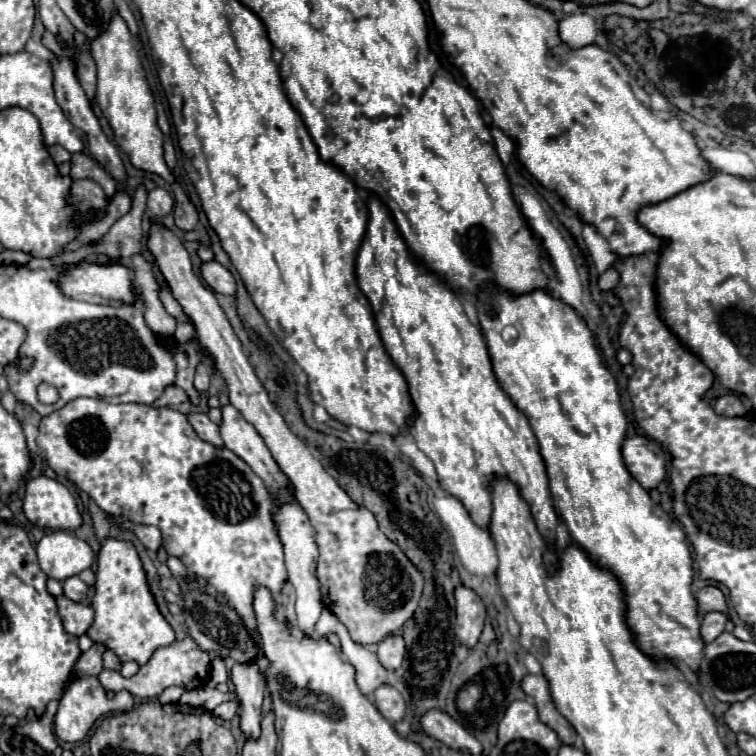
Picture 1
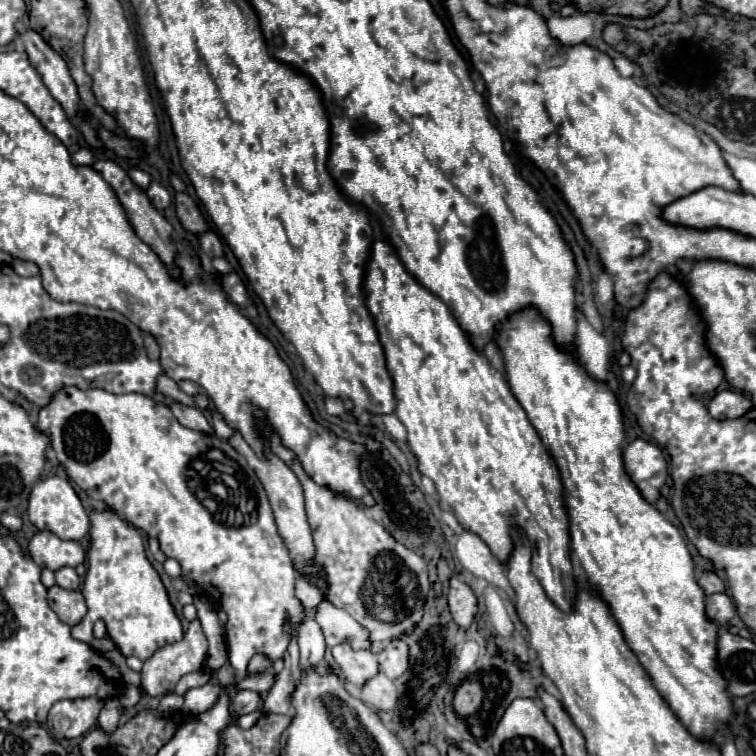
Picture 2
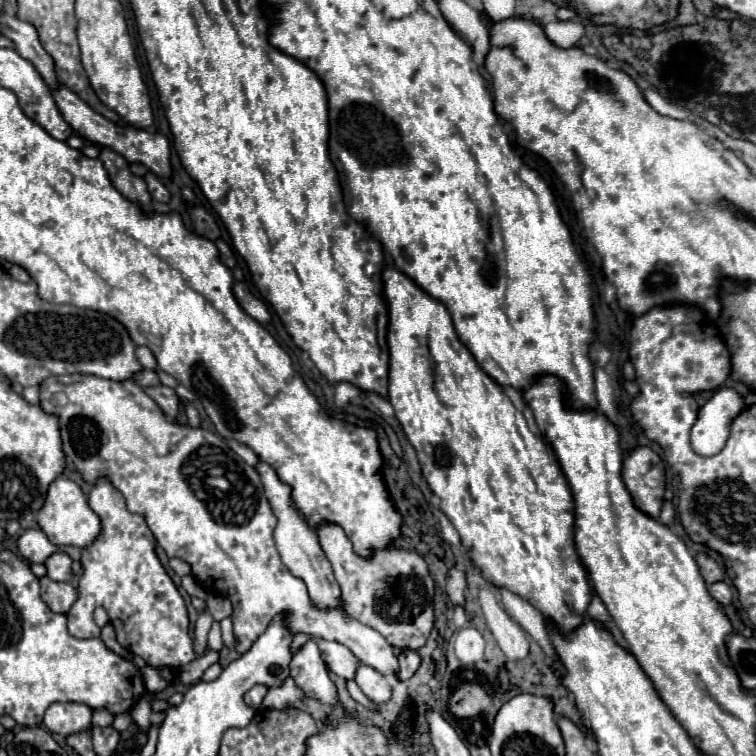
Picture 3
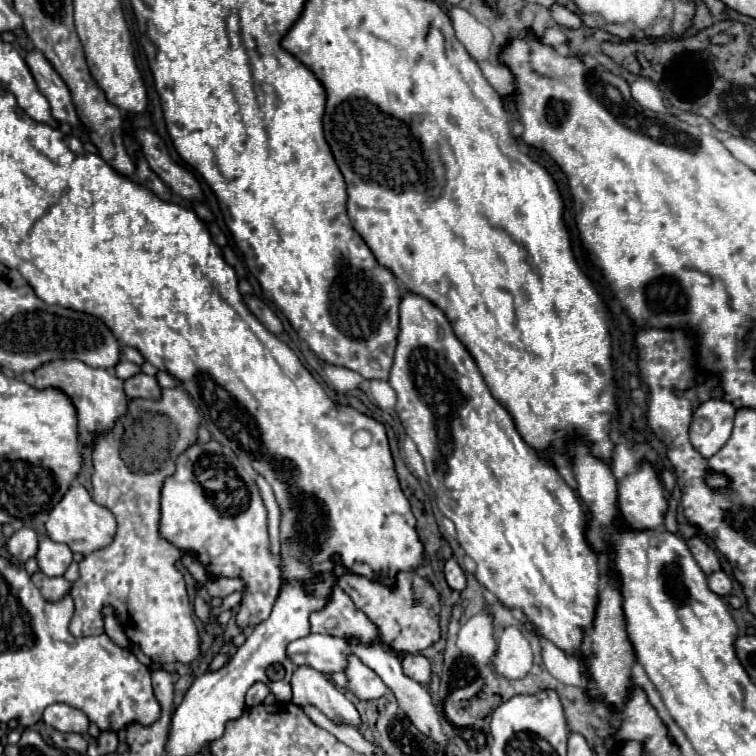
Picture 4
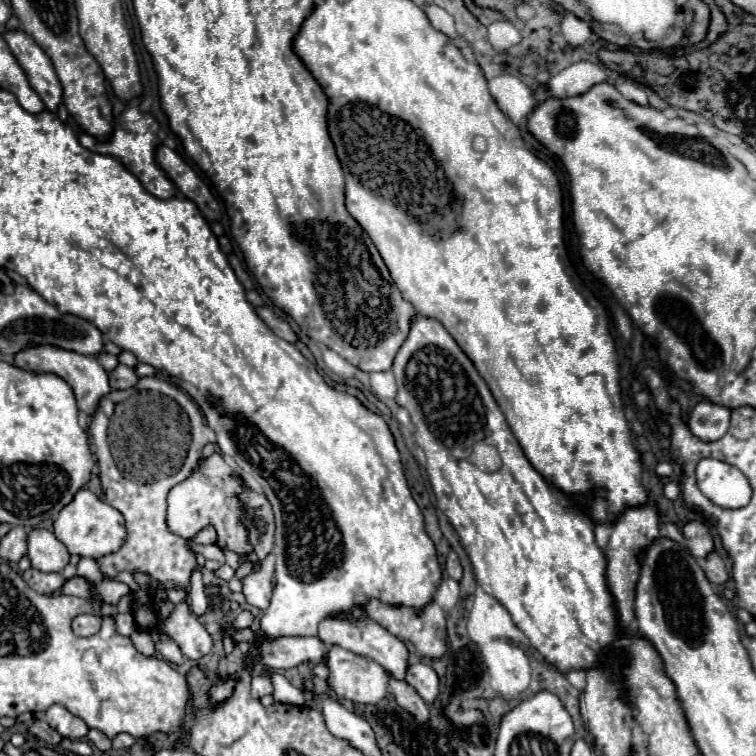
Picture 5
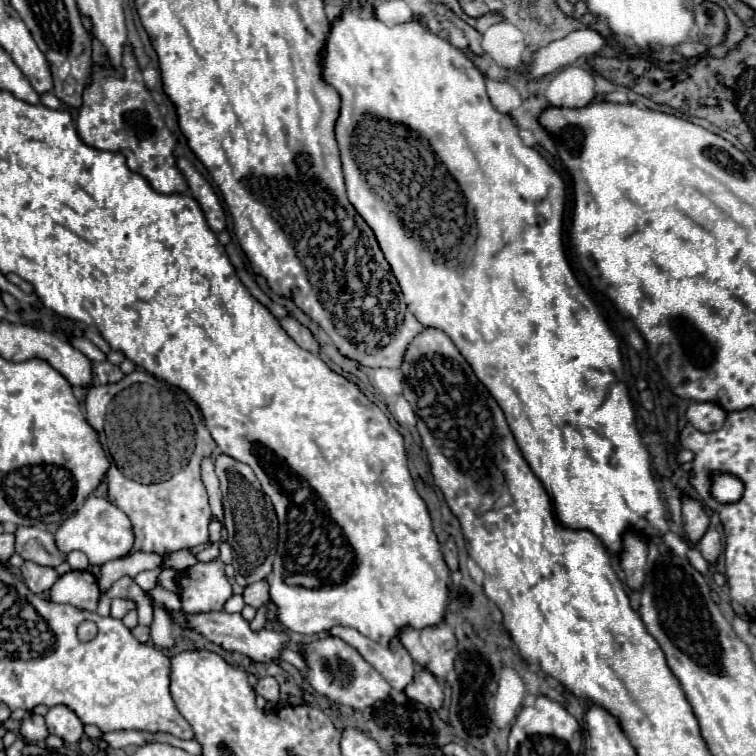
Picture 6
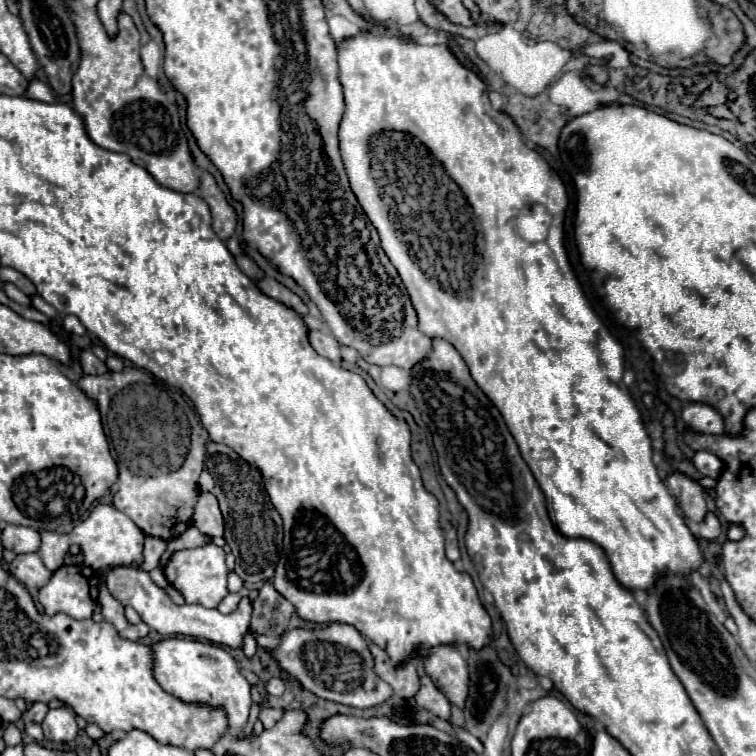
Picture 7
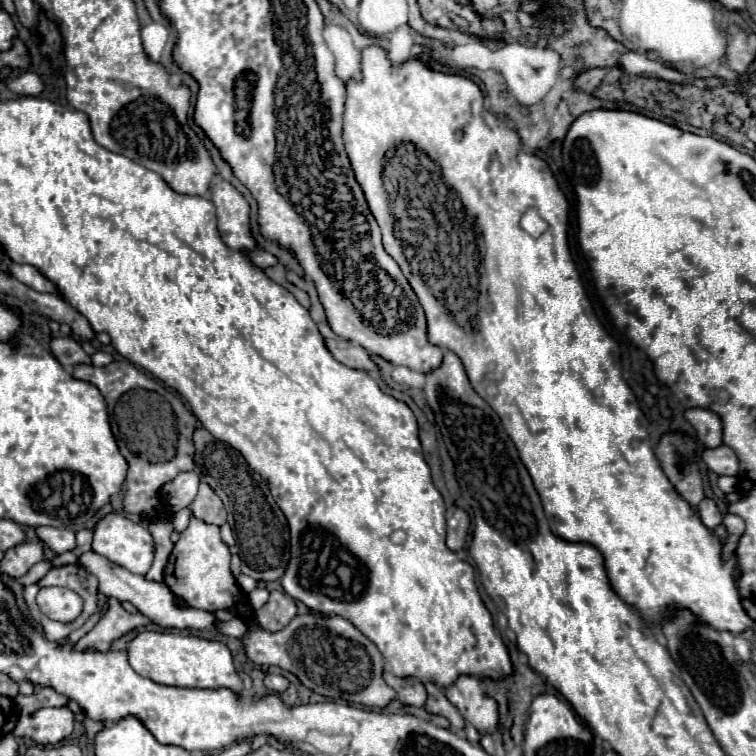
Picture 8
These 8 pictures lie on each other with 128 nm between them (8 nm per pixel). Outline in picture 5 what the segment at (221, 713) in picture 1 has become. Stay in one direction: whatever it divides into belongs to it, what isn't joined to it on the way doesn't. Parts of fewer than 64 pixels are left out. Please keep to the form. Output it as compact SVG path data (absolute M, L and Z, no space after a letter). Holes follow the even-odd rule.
M254 676L252 678L252 698L256 698L256 700L260 700L262 696L266 696L266 694L272 694L272 684L270 684L270 680L268 678L264 678L264 676Z

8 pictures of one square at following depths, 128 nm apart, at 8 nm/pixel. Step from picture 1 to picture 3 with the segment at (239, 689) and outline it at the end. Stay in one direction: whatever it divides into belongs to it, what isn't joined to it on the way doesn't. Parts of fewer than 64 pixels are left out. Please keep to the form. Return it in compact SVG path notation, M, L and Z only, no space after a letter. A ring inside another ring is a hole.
M52 376L40 384L40 406L46 414L58 416L62 450L70 456L82 478L88 484L96 484L98 478L108 478L124 496L128 512L146 520L154 540L170 558L176 556L190 564L192 576L202 586L222 588L222 594L232 602L230 618L236 636L234 650L238 654L248 652L268 624L276 616L282 616L292 636L308 634L312 638L340 642L350 648L362 664L376 668L388 678L396 676L394 650L374 628L354 620L340 608L316 606L308 596L306 584L284 568L272 538L276 516L264 496L260 476L238 454L234 454L218 434L168 420L160 406L136 382L114 382L96 376Z

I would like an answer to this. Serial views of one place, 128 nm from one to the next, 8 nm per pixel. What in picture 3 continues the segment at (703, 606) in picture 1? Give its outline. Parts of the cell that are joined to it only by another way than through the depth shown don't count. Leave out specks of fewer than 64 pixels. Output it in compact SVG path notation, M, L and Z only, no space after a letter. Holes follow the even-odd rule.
M698 554L696 562L698 562L700 574L702 574L702 578L704 578L704 582L708 586L714 584L714 582L722 582L724 580L724 570L712 558L708 558L706 554Z

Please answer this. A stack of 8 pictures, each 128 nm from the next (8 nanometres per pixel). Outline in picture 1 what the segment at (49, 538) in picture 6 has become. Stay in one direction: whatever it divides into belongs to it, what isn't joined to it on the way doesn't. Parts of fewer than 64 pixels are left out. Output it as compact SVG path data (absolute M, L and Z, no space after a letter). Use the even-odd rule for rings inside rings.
M72 576L72 578L64 580L62 586L64 586L66 598L70 598L74 602L86 602L88 600L88 586L78 576Z

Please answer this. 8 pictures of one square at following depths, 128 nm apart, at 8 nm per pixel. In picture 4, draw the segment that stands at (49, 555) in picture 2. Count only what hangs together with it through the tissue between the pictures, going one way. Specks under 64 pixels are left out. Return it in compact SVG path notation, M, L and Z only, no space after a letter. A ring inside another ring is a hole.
M20 528L18 532L12 534L12 538L8 540L6 548L8 548L8 552L14 558L18 558L20 562L26 562L26 560L30 560L30 558L36 556L38 544L40 544L38 534L32 528Z

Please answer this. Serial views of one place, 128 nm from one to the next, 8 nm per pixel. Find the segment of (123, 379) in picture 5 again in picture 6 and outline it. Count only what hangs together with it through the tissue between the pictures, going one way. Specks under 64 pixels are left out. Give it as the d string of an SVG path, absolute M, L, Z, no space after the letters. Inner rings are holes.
M94 362L94 376L96 384L116 384L126 374L120 370L120 366L114 366L110 362Z

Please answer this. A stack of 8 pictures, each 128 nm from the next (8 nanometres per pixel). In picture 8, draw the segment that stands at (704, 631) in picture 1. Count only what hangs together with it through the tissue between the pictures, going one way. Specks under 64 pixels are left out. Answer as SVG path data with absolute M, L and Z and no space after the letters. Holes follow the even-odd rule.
M704 498L704 500L700 502L700 506L698 506L698 516L700 516L702 524L704 524L708 530L716 530L716 528L720 526L720 522L722 522L720 510L718 510L716 504L714 504L712 500L708 500L708 498Z

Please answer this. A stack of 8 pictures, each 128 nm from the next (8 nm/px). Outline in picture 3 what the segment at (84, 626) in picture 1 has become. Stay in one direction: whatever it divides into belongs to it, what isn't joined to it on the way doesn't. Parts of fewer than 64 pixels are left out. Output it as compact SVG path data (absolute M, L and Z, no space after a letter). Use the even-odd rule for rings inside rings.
M46 580L42 584L42 600L48 604L48 608L52 612L68 614L72 604L78 600L78 592L76 592L76 588L72 584Z

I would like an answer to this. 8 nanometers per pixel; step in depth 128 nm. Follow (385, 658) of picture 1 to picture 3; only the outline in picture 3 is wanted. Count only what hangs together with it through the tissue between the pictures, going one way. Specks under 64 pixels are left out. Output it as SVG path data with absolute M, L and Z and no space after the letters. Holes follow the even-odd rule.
M410 648L402 650L398 654L398 680L408 680L416 672L418 666L420 666L418 652L410 650Z

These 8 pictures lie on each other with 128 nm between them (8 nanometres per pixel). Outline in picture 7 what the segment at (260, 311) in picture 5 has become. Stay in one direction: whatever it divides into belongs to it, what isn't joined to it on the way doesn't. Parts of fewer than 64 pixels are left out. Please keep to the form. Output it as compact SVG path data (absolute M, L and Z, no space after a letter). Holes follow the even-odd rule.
M308 330L308 340L310 346L324 358L332 360L332 362L340 362L340 344L336 342L336 338L332 334L320 332L320 330Z

